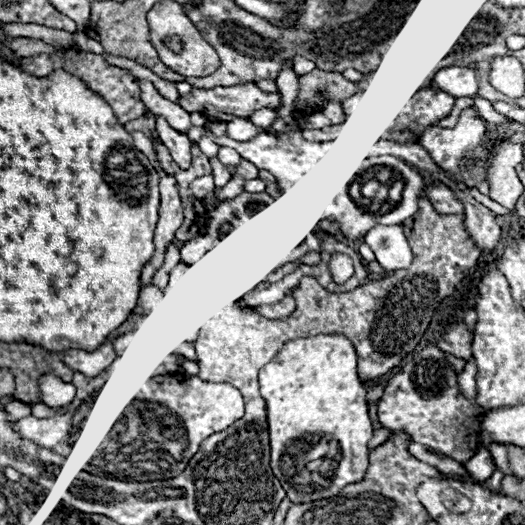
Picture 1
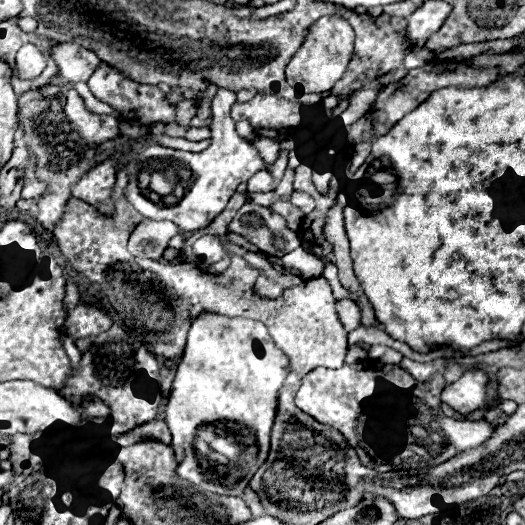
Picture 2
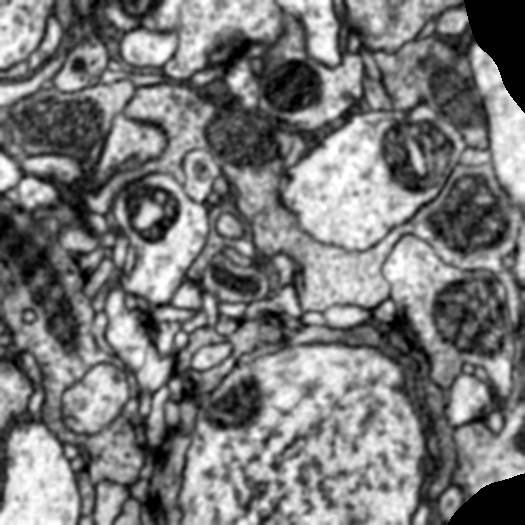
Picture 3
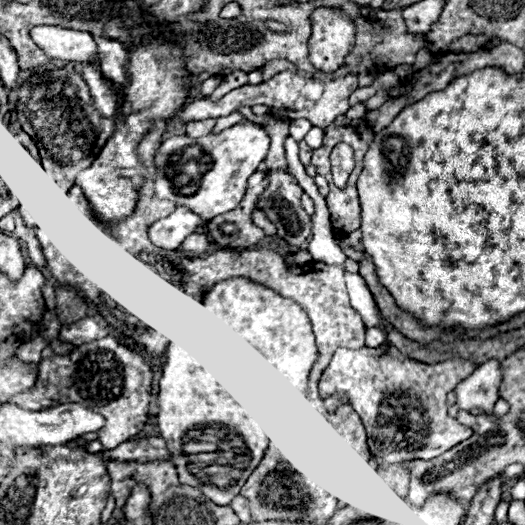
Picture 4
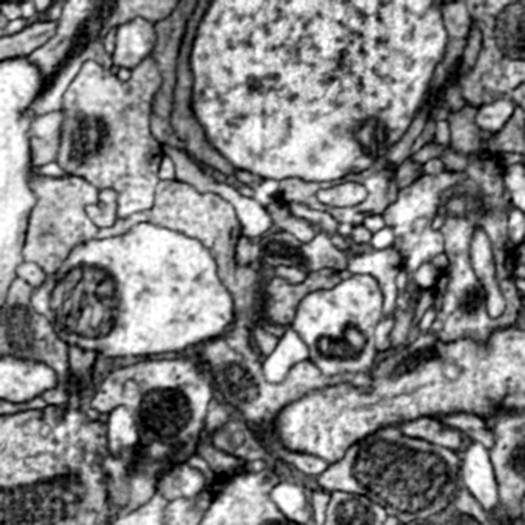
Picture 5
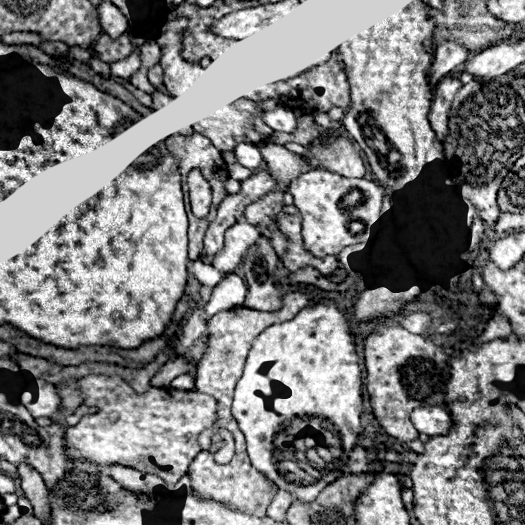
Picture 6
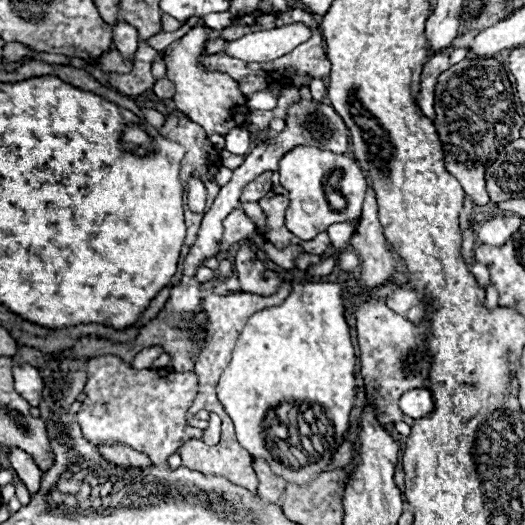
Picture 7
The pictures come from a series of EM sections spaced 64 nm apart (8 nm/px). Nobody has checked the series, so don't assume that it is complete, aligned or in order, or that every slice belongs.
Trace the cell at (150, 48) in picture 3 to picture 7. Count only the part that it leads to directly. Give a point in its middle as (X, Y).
(498, 231)

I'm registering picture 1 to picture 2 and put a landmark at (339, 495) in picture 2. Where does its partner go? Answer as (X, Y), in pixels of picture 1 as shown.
(202, 509)

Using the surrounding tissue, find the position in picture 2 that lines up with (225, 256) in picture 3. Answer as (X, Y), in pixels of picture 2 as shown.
(240, 231)

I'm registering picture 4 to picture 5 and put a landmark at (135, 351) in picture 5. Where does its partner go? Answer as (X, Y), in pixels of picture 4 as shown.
(163, 403)

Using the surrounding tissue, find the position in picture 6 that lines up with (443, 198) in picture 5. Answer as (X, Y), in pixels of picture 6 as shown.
(190, 64)

